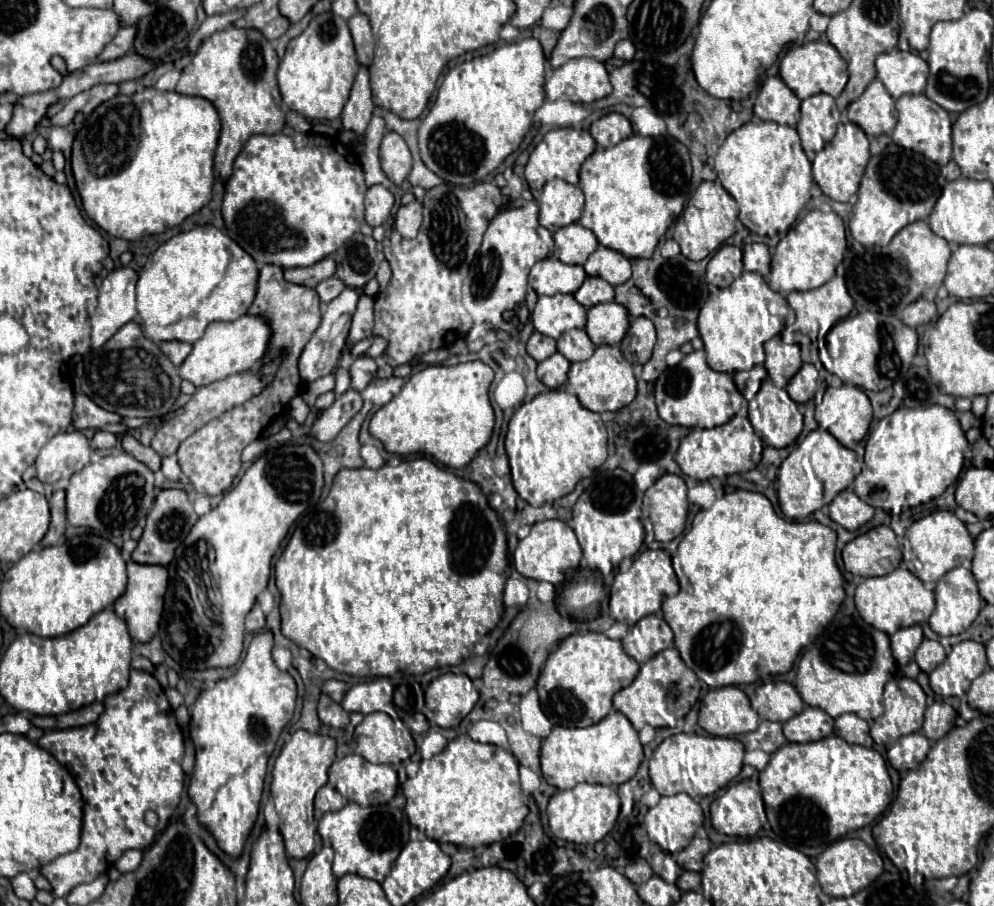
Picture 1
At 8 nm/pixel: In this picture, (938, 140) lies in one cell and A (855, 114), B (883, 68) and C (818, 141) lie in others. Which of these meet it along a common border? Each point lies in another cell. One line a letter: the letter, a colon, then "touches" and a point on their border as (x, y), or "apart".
A: touches (896, 117)
B: touches (908, 94)
C: apart

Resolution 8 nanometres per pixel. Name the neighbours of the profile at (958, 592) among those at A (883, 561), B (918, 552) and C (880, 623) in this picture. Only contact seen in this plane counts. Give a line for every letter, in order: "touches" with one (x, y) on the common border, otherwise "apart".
A: apart
B: touches (945, 574)
C: touches (934, 605)

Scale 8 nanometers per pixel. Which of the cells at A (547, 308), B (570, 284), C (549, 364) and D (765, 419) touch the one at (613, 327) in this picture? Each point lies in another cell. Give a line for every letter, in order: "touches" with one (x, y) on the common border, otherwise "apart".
A: touches (586, 318)
B: apart
C: apart
D: apart

